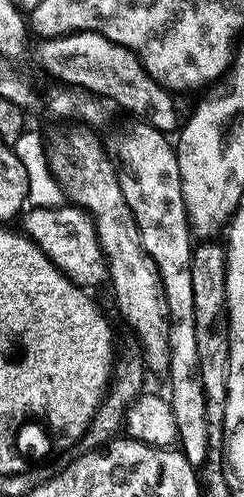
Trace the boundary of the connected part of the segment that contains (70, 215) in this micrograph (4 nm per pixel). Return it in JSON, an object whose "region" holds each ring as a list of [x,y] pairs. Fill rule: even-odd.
{"region":[[[38,207],[35,211],[27,210],[25,234],[44,252],[77,287],[91,289],[108,275],[108,263],[98,243],[98,234],[94,232],[94,222],[81,207]]]}

